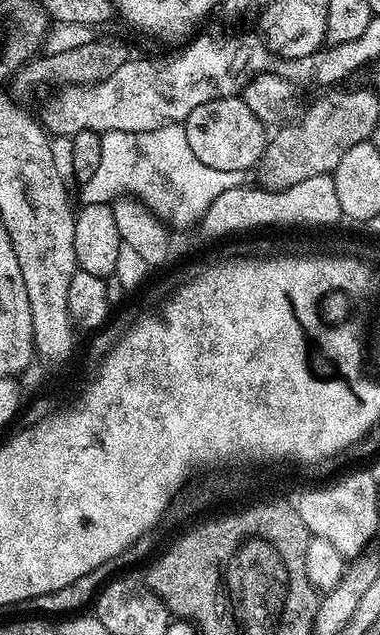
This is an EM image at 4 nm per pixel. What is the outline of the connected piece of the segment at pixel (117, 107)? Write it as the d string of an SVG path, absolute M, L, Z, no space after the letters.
M250 32L249 34L240 34L237 38L228 38L225 42L219 42L216 38L196 38L193 37L180 51L177 52L173 58L164 58L161 62L151 62L148 58L133 57L126 64L122 64L122 68L118 68L118 72L114 72L114 76L106 76L106 80L101 82L93 82L90 86L65 86L57 89L56 94L38 113L39 121L42 123L44 129L49 135L71 135L83 134L85 132L95 132L99 135L105 134L108 130L117 130L118 132L146 132L153 130L159 126L166 126L169 124L183 123L184 119L190 116L190 112L194 112L194 108L202 108L202 104L206 104L210 100L218 100L219 98L235 98L243 91L244 86L251 81L250 72L258 72L254 70L254 60L256 60L256 41L260 39L259 33Z

